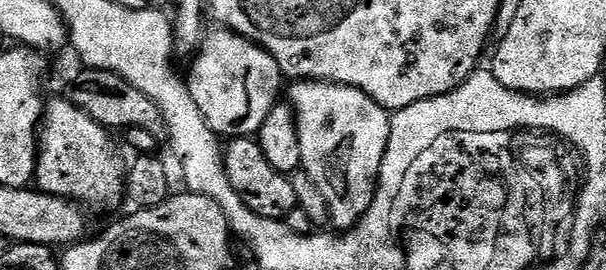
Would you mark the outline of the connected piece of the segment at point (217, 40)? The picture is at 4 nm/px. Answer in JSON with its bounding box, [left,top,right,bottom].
[187,30,283,139]

